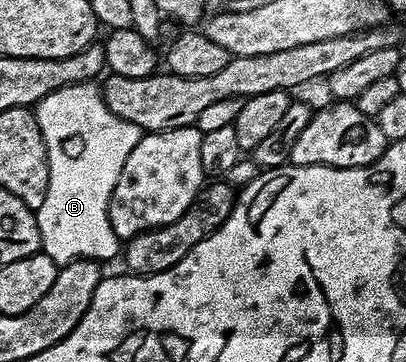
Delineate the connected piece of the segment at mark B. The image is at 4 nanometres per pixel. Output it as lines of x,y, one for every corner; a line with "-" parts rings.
95,82
70,85
50,93
41,103
36,104
34,114
48,154
46,201
42,201
42,205
35,211
43,254
58,265
72,263
76,259
105,261
115,255
117,258
122,251
122,241
108,220
108,202
122,173
122,165
126,165
126,157
130,157
134,145
138,145
142,134
140,127
110,113
101,88

